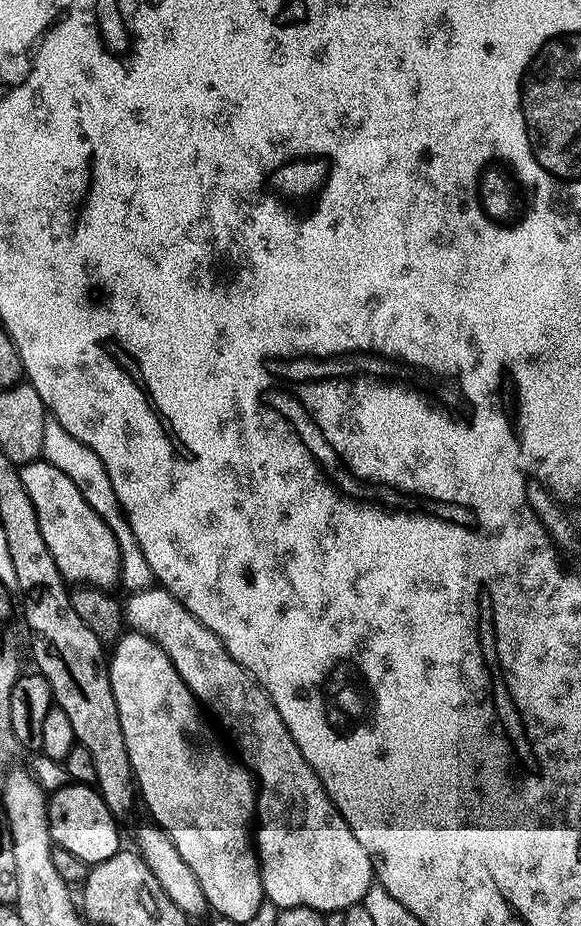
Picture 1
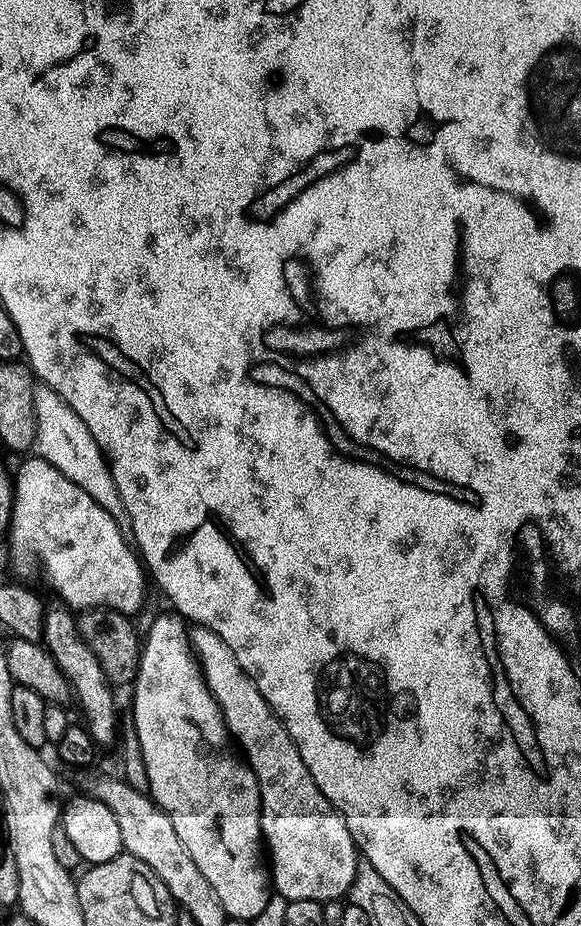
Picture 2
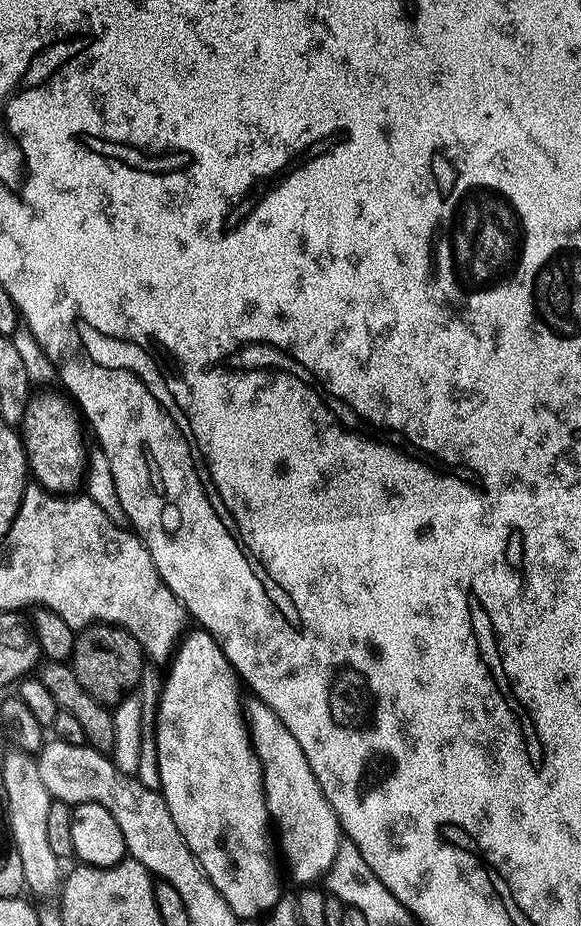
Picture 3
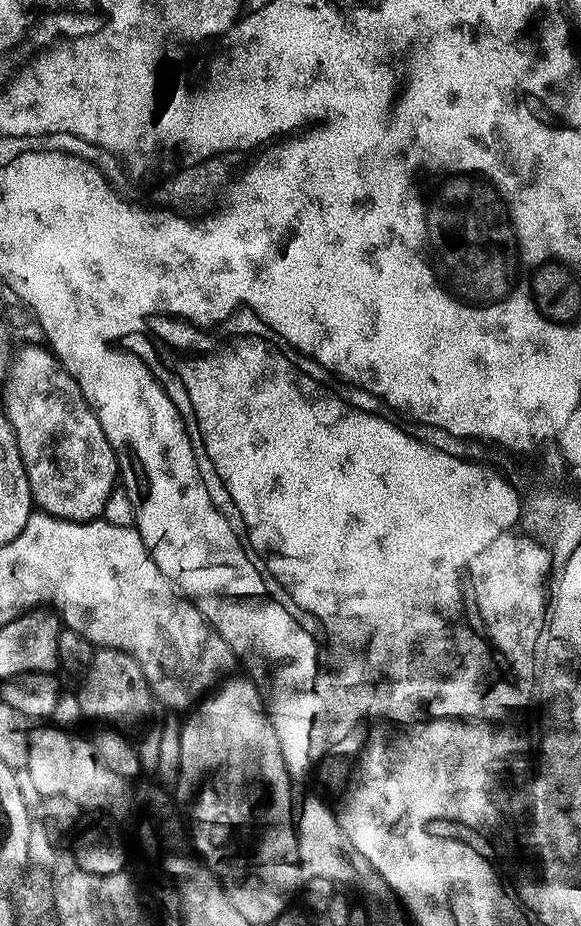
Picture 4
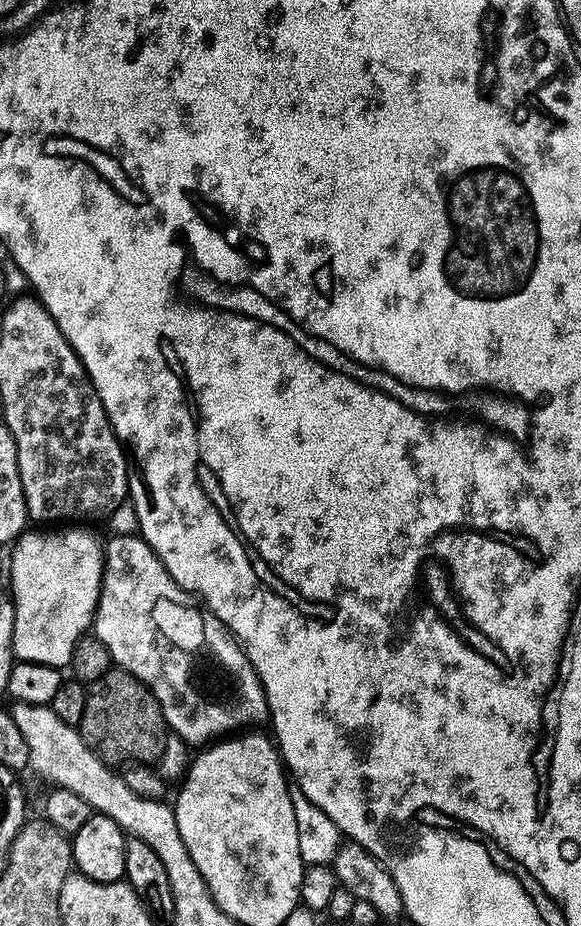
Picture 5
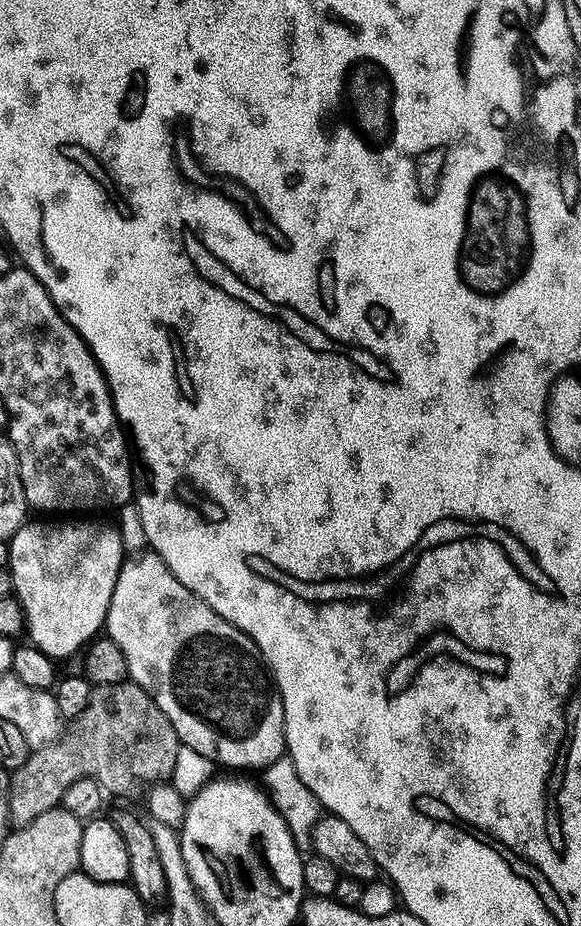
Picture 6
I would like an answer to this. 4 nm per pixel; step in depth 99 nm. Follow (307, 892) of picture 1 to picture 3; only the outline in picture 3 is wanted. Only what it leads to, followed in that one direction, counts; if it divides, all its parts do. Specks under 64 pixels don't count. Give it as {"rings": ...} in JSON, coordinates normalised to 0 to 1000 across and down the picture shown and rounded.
{"rings":[[[439,754],[429,757],[429,760],[425,757],[418,761],[420,776],[434,808],[451,827],[454,865],[466,889],[478,900],[480,919],[482,916],[489,919],[489,929],[511,956],[542,956],[563,947],[575,922],[582,922],[589,906],[585,889],[561,857],[554,857],[554,849],[547,849],[547,840],[540,840],[540,832],[534,832],[534,823],[527,823],[527,814],[520,814],[520,806],[513,806],[506,793],[492,788],[485,775],[478,775],[465,762]]]}

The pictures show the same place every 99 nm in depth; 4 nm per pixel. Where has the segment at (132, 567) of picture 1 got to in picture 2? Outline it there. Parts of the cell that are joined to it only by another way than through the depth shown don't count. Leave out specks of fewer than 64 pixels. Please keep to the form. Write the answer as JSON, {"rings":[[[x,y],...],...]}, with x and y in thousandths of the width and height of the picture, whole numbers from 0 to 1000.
{"rings":[[[64,414],[59,421],[59,447],[62,448],[62,477],[59,481],[60,491],[71,492],[86,503],[93,503],[103,510],[110,511],[127,525],[141,525],[148,533],[203,568],[203,572],[222,581],[231,577],[231,568],[224,564],[224,555],[217,555],[217,546],[210,546],[210,538],[203,533],[203,525],[196,521],[193,510],[186,506],[186,496],[179,494],[177,486],[162,477],[162,469],[148,464],[148,456],[120,443],[120,438],[102,428],[86,417]]]}

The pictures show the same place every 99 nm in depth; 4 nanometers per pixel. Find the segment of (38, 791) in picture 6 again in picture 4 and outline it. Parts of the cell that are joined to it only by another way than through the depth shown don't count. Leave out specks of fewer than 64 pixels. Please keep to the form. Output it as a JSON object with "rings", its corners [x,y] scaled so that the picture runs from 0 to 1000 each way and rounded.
{"rings":[[[167,699],[158,705],[155,719],[145,722],[136,734],[131,753],[134,758],[141,758],[141,771],[153,779],[174,778],[174,783],[222,788],[244,781],[262,769],[265,753],[244,728],[244,719],[238,719],[231,710],[210,702]]]}

